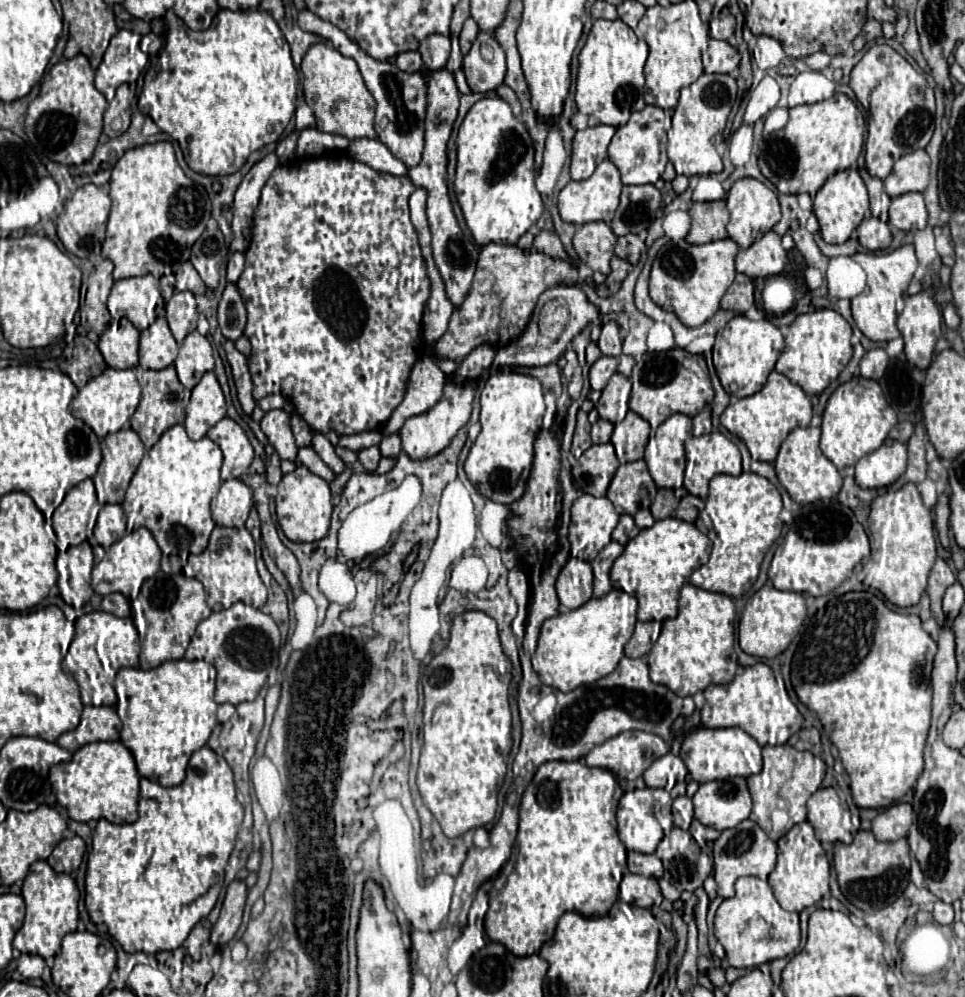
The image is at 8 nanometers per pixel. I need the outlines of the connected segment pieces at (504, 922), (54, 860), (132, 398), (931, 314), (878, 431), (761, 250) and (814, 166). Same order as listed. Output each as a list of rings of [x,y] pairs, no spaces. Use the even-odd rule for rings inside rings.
[[[584,759],[577,761],[550,761],[546,764],[542,764],[532,782],[526,786],[524,790],[524,796],[522,796],[522,802],[520,802],[520,822],[518,822],[518,836],[516,836],[516,844],[512,848],[512,856],[510,860],[504,864],[504,868],[500,870],[500,874],[496,876],[494,880],[494,886],[490,890],[490,908],[486,912],[486,922],[484,922],[484,928],[486,928],[486,934],[490,936],[490,940],[498,942],[498,944],[504,944],[512,954],[516,956],[530,956],[530,954],[536,954],[544,942],[548,942],[554,934],[554,928],[556,928],[556,922],[558,918],[564,914],[564,912],[578,912],[582,916],[606,916],[608,910],[612,908],[612,904],[616,902],[618,898],[618,886],[622,882],[622,874],[626,870],[626,846],[622,844],[620,836],[618,836],[616,811],[619,799],[621,798],[623,791],[620,790],[618,781],[614,778],[614,774],[610,770],[604,770],[604,768],[590,768],[585,764]]]
[[[68,836],[64,838],[56,848],[54,852],[50,854],[48,858],[48,864],[56,870],[56,872],[64,872],[64,874],[70,874],[74,872],[82,858],[84,858],[84,852],[86,852],[86,844],[80,836]]]
[[[106,368],[100,376],[92,378],[76,394],[76,398],[70,404],[70,410],[72,410],[72,414],[76,418],[80,418],[82,422],[86,422],[96,432],[98,438],[104,438],[106,434],[118,432],[118,430],[122,430],[128,424],[128,420],[132,418],[132,414],[134,414],[134,410],[138,406],[141,392],[140,384],[138,384],[132,368],[128,368],[128,370]]]
[[[930,292],[908,296],[904,312],[898,316],[898,330],[904,338],[904,354],[910,366],[926,370],[940,336],[942,316]]]
[[[854,376],[852,380],[840,384],[828,398],[828,404],[824,408],[820,450],[838,470],[854,466],[862,456],[874,452],[884,442],[896,422],[898,416],[886,402],[878,382]]]
[[[766,232],[750,248],[740,250],[736,256],[736,272],[750,278],[768,278],[784,271],[787,251],[781,245],[782,237],[776,232]]]
[[[834,94],[832,98],[816,102],[816,104],[792,108],[786,128],[782,128],[766,138],[766,148],[760,154],[758,164],[760,164],[762,174],[778,188],[778,192],[784,192],[784,194],[806,192],[806,194],[814,196],[822,188],[826,178],[830,178],[838,170],[850,168],[858,160],[862,146],[864,146],[864,116],[862,116],[862,112],[846,94]]]

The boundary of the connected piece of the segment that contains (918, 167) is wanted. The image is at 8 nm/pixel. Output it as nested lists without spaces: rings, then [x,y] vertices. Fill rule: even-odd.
[[[926,150],[904,154],[894,162],[890,176],[884,180],[886,194],[894,198],[906,192],[924,192],[928,186],[928,174],[930,158],[926,156]]]

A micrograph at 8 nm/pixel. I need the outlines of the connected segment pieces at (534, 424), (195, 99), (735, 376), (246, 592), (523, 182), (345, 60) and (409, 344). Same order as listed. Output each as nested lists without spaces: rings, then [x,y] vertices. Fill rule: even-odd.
[[[498,370],[486,380],[480,394],[480,404],[482,430],[470,448],[464,468],[468,480],[480,490],[484,498],[500,504],[512,504],[524,494],[526,480],[530,476],[534,458],[532,442],[542,426],[542,416],[546,410],[542,384],[538,378],[528,374]]]
[[[258,8],[246,12],[220,10],[212,26],[204,32],[190,30],[172,10],[166,12],[164,24],[164,48],[144,76],[138,108],[144,116],[150,116],[162,132],[178,140],[194,172],[210,176],[232,174],[242,168],[254,150],[260,150],[268,142],[276,142],[294,116],[296,100],[300,98],[298,92],[302,92],[302,88],[298,70],[290,58],[290,46],[272,14]]]
[[[734,316],[726,324],[726,328],[717,333],[712,350],[714,368],[716,369],[718,378],[722,380],[724,390],[730,392],[732,384],[736,384],[736,392],[730,392],[736,398],[746,398],[746,396],[752,396],[752,394],[760,392],[762,386],[766,384],[768,374],[774,370],[774,364],[776,364],[778,356],[782,354],[782,348],[784,348],[784,336],[782,336],[782,332],[774,324],[770,324],[770,321],[766,317],[760,320],[748,320],[746,316]]]
[[[215,526],[208,548],[198,556],[189,556],[183,571],[186,576],[198,578],[204,584],[204,590],[208,592],[208,606],[214,612],[230,608],[234,602],[244,602],[254,608],[262,608],[266,604],[268,590],[256,572],[254,538],[245,526],[238,529]]]
[[[494,96],[478,100],[458,130],[456,200],[466,226],[478,244],[516,244],[542,214],[542,198],[534,186],[534,144],[522,120]]]
[[[316,42],[310,46],[310,52],[306,52],[306,56],[302,58],[302,74],[304,74],[304,98],[316,116],[318,130],[342,134],[350,140],[376,138],[374,132],[376,100],[364,86],[362,74],[352,58],[342,56],[336,48],[324,42]]]
[[[348,156],[282,164],[272,172],[272,176],[262,188],[260,204],[254,210],[252,240],[246,250],[246,268],[238,280],[238,288],[248,310],[248,324],[244,334],[252,344],[248,362],[254,382],[254,400],[264,398],[266,394],[282,394],[286,400],[292,402],[292,406],[308,422],[308,426],[314,432],[322,434],[330,430],[334,430],[340,436],[358,434],[366,430],[378,430],[378,426],[382,428],[388,422],[392,412],[404,400],[410,370],[418,360],[420,322],[424,308],[430,300],[430,278],[426,272],[426,262],[422,260],[418,238],[414,234],[414,226],[408,214],[408,196],[412,192],[414,184],[410,182],[408,176],[392,176],[388,172],[376,172],[370,166],[352,160]]]

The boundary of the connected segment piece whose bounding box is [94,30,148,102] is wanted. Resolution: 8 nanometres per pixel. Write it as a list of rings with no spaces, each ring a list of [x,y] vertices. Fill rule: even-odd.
[[[120,30],[104,54],[102,64],[96,70],[96,88],[110,102],[120,84],[134,84],[148,64],[148,56],[140,50],[140,34],[130,30]],[[132,64],[132,76],[130,76]],[[130,78],[130,80],[128,80]]]

